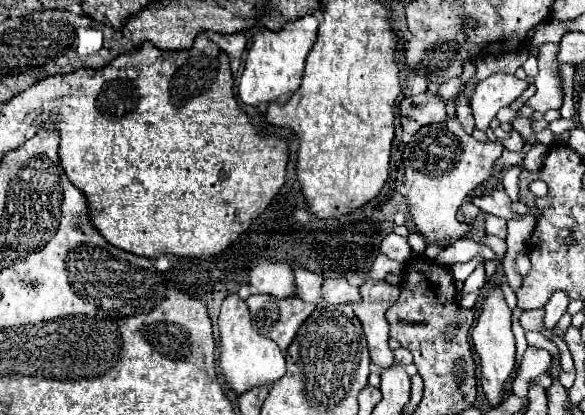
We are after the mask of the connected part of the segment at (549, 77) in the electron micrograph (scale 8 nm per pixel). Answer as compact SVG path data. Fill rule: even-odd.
M543 44L539 48L539 74L535 76L537 92L527 100L527 104L541 114L545 114L549 108L561 108L563 104L563 82L559 76L559 62L555 60L557 52L557 44Z

